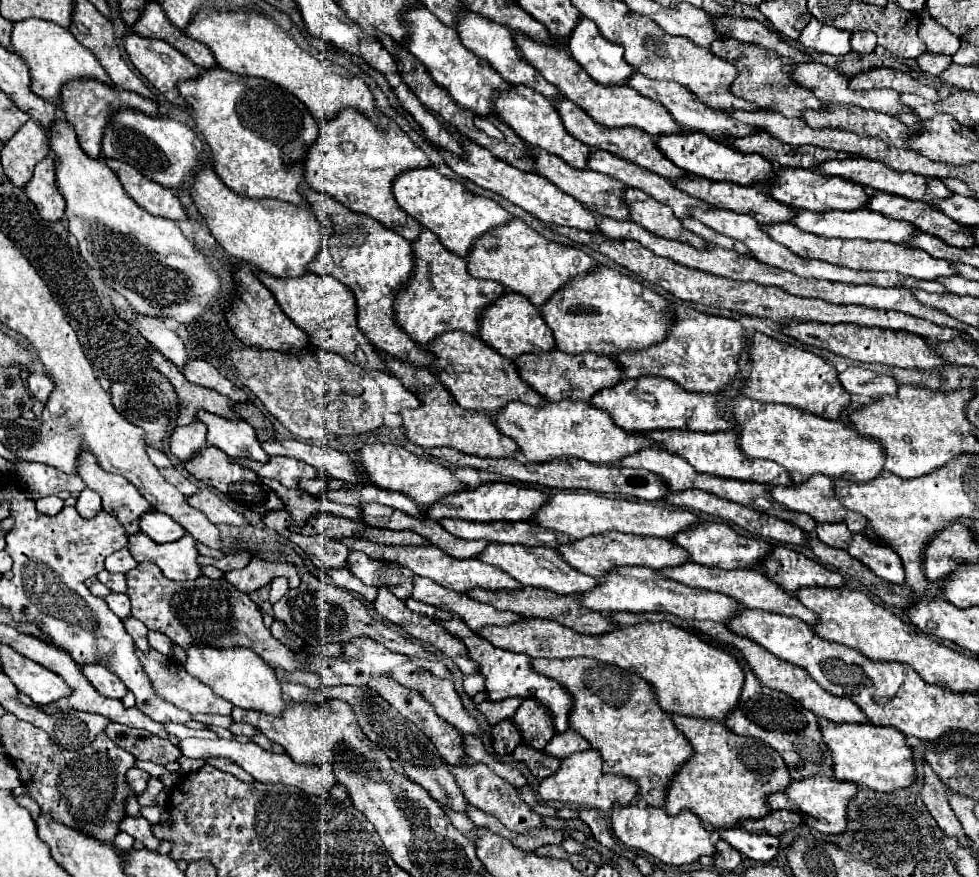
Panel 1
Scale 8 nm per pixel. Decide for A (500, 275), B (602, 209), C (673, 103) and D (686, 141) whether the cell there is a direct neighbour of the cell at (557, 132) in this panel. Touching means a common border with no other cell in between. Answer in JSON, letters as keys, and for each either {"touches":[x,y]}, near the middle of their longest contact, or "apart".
{"A":"apart","B":{"touches":[561,159]},"C":"apart","D":"apart"}

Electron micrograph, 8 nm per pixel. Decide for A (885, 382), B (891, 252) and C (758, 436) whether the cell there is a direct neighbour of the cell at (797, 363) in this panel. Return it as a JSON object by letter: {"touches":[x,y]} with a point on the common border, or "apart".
{"A":{"touches":[842,386]},"B":"apart","C":{"touches":[791,406]}}

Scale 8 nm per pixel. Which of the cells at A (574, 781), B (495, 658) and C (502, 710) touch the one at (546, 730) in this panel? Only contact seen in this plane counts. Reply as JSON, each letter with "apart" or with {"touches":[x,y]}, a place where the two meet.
{"A":"apart","B":{"touches":[548,711]},"C":{"touches":[517,708]}}

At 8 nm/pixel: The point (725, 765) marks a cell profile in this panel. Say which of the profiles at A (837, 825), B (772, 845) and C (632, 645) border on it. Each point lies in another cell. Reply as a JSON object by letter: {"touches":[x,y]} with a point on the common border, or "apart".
{"A":{"touches":[776,792]},"B":{"touches":[728,828]},"C":{"touches":[698,717]}}

